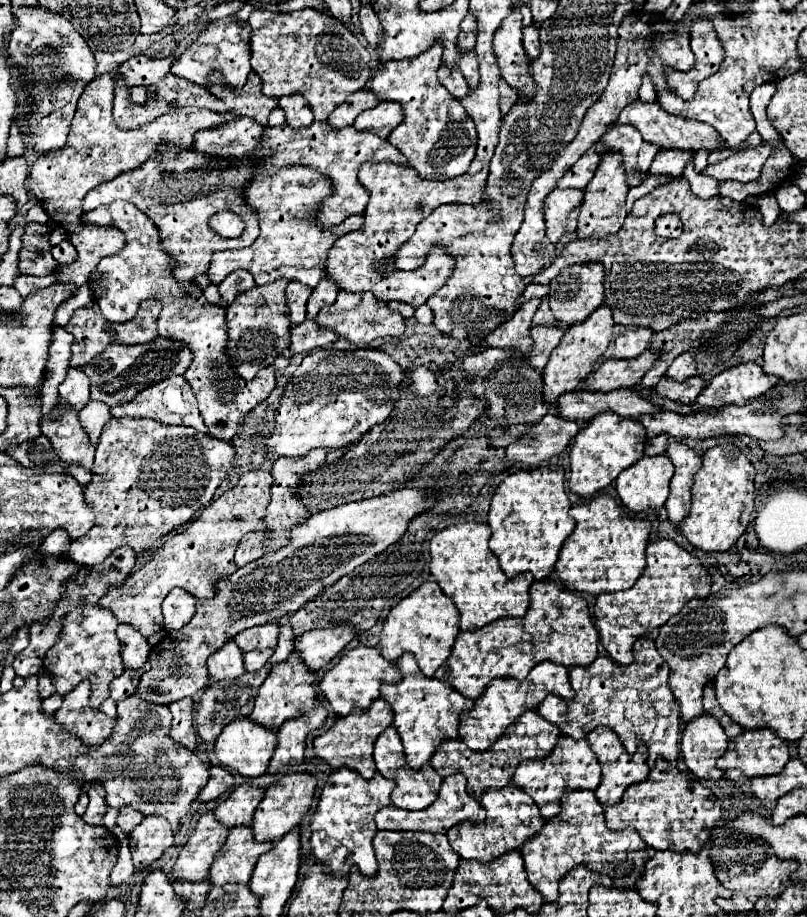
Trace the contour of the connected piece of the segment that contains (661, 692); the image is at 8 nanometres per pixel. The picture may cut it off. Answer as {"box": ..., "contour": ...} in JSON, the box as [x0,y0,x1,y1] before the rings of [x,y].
{"box":[537,638,679,768],"contour":[[[639,638],[633,646],[635,660],[629,666],[615,664],[609,656],[597,656],[597,660],[589,666],[573,666],[569,668],[571,686],[575,690],[573,700],[559,698],[555,694],[547,694],[547,698],[539,704],[537,712],[557,724],[563,734],[577,738],[577,720],[575,714],[581,714],[583,704],[591,704],[591,722],[579,730],[585,734],[593,730],[595,726],[603,724],[617,732],[627,752],[635,752],[637,738],[641,738],[647,744],[649,752],[649,766],[653,768],[657,758],[665,758],[669,762],[675,762],[679,758],[679,706],[667,686],[669,678],[669,666],[661,658],[661,654],[655,648],[655,642],[651,638]]]}

